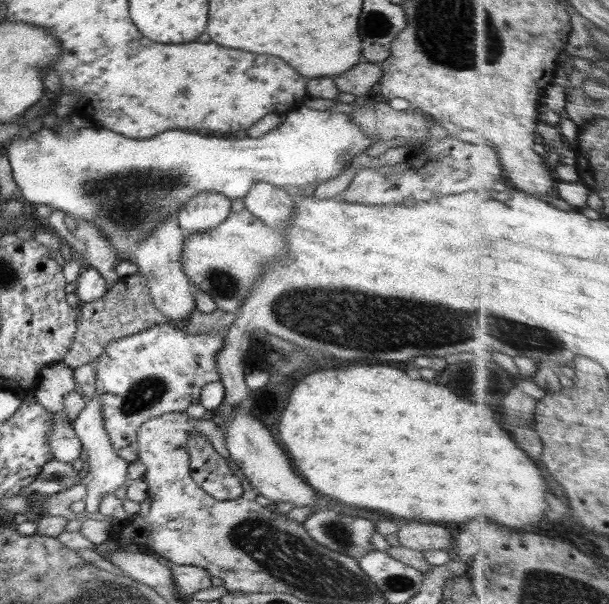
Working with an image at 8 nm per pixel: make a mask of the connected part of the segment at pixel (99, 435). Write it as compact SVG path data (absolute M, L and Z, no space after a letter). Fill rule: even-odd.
M94 393L86 402L85 407L80 411L80 414L72 422L73 429L75 430L77 439L82 443L85 458L89 460L91 467L89 473L86 475L86 482L84 483L87 488L85 496L86 507L88 512L98 512L101 498L105 494L112 494L118 490L120 486L129 483L127 478L128 461L120 458L112 444L108 433L105 429L104 417L101 413L101 400L98 393Z

